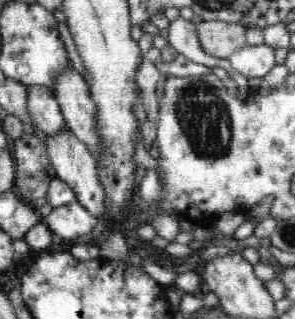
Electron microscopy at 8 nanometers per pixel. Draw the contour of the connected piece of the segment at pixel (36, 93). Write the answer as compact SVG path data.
M28 86L28 115L34 125L47 136L55 135L67 127L64 115L53 92L46 86Z

